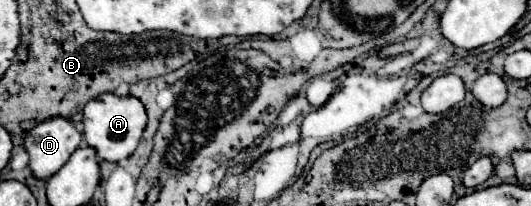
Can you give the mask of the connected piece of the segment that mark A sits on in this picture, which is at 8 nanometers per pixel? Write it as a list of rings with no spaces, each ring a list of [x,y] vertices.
[[[101,94],[99,98],[91,100],[83,108],[83,138],[87,146],[91,146],[97,158],[107,162],[119,162],[129,158],[147,126],[147,112],[143,104],[133,96],[117,96],[117,94]]]

